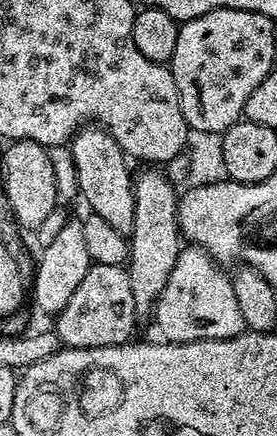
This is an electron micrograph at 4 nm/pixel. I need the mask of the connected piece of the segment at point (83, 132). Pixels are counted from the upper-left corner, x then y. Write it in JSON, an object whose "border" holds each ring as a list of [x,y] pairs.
{"border":[[[101,126],[79,128],[69,141],[68,147],[75,164],[77,195],[81,198],[83,196],[90,207],[89,211],[104,218],[108,226],[120,233],[129,233],[130,221],[134,215],[134,181],[126,153],[120,150],[118,143]]]}

